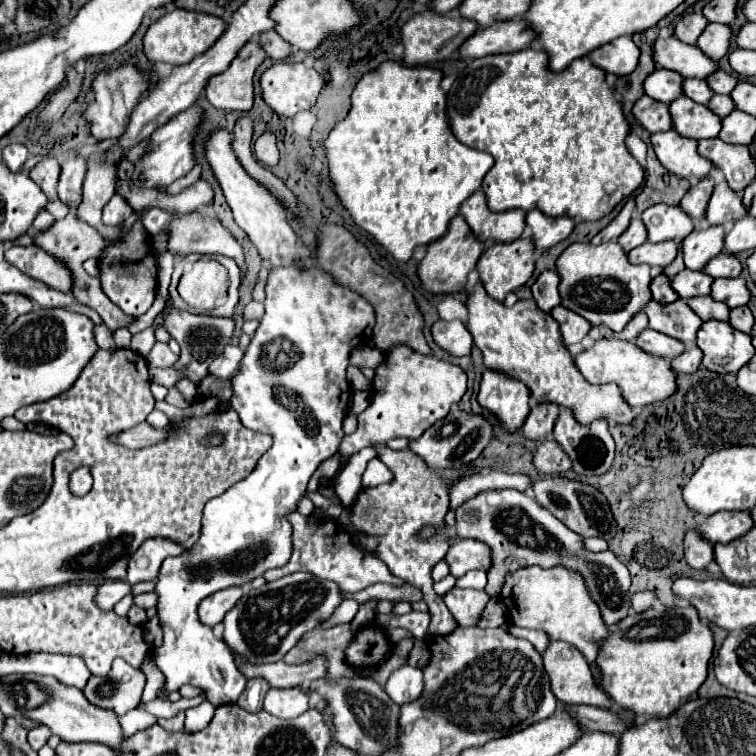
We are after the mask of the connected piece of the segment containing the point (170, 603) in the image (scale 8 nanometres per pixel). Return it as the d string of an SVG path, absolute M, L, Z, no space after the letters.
M272 267L266 279L264 303L266 313L250 339L238 371L230 379L234 391L230 405L238 413L242 425L260 433L268 433L274 443L246 479L238 481L228 491L206 503L202 517L202 535L194 543L194 547L184 555L168 557L162 563L156 581L156 593L164 641L158 649L154 649L154 661L165 677L163 698L178 691L182 685L194 685L202 689L206 701L216 707L236 703L236 699L240 697L246 679L242 677L242 673L238 673L228 645L220 637L216 637L210 627L198 621L196 607L202 599L220 589L242 587L268 569L288 563L292 555L292 525L288 521L288 515L298 509L298 503L306 493L306 485L318 465L330 459L340 447L340 441L344 437L342 421L346 417L348 399L352 395L352 387L346 381L350 353L372 339L372 327L376 323L374 307L368 303L368 299L352 291L350 287L338 285L330 273L324 273L322 267L310 267L306 271L298 271L294 267Z

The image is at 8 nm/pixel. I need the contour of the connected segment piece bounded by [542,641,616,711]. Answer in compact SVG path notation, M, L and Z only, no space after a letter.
M550 641L550 645L542 653L542 661L544 661L544 669L550 677L552 693L558 701L568 703L568 705L594 705L594 707L616 711L616 707L610 703L610 699L600 689L596 689L596 685L592 681L590 665L582 657L582 653L578 653L578 649L566 645L562 641Z

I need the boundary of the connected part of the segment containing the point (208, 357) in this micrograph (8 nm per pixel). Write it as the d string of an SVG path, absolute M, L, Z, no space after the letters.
M168 297L166 301L166 309L164 309L164 327L170 333L172 339L176 339L176 343L180 345L180 359L172 365L176 371L180 371L186 379L190 379L196 387L200 387L200 381L208 375L208 365L212 363L212 359L216 359L224 347L228 345L232 331L234 331L234 321L226 319L226 317L204 317L204 315L192 315L188 311L180 311L180 309L170 309L172 307L172 299Z

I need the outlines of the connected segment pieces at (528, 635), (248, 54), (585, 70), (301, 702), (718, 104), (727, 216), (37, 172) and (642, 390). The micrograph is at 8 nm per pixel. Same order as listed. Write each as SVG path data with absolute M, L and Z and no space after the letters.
M510 625L510 627L508 627L508 633L510 633L510 635L514 635L514 637L520 637L520 639L526 639L526 641L530 641L538 653L540 653L540 651L546 647L546 643L550 641L550 639L548 639L548 635L546 635L544 631L520 629L520 627L514 627L514 625Z
M250 39L234 57L230 67L218 75L212 75L206 83L206 99L216 109L226 111L250 111L254 101L252 77L256 67L266 59L258 41Z
M522 49L522 51L510 53L510 55L488 55L488 57L476 59L470 65L466 65L466 69L456 77L456 81L454 81L454 85L448 93L446 115L448 115L448 121L450 121L450 129L460 143L464 143L472 149L490 153L494 157L494 167L488 171L488 175L484 177L484 183L482 183L482 191L486 195L486 203L488 203L490 211L504 213L504 211L510 211L510 209L522 209L524 213L528 213L532 209L538 209L548 217L570 217L570 219L580 217L582 221L596 221L596 219L608 215L622 199L630 197L642 185L644 169L640 167L640 163L630 155L630 151L624 145L624 139L630 133L630 127L628 127L628 121L626 121L622 107L616 101L612 89L604 83L604 71L598 69L586 57L572 61L566 69L562 69L558 73L548 71L546 61L548 61L548 55L544 51Z
M270 689L264 699L264 711L280 719L294 719L308 711L308 695L298 689Z
M714 95L710 101L708 101L708 109L712 113L716 113L718 117L726 117L732 109L734 109L734 103L730 101L728 95Z
M720 181L714 187L714 193L706 207L706 221L710 225L724 225L738 221L742 215L746 215L746 209L742 205L742 199L738 193L734 193L724 181Z
M46 157L44 161L40 161L32 171L30 171L30 179L34 179L42 191L46 193L48 201L56 199L56 183L60 177L60 163L54 157Z
M598 339L592 347L584 349L574 357L574 365L592 385L616 383L622 389L622 397L630 407L644 407L662 401L670 397L676 389L676 373L668 367L668 361L662 361L662 357L650 357L650 353L642 353L638 345L630 341Z

